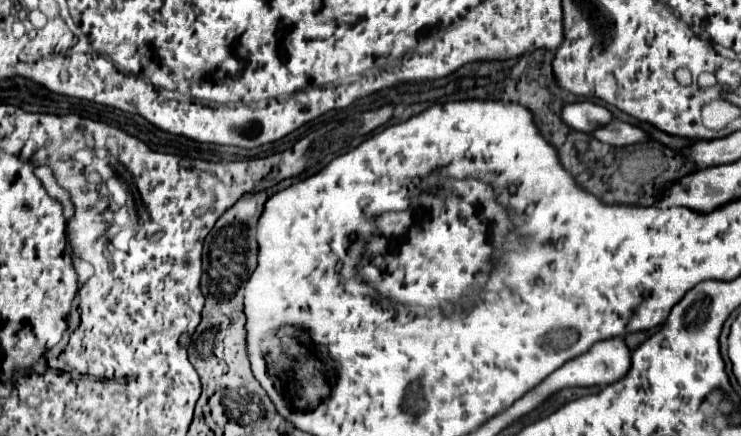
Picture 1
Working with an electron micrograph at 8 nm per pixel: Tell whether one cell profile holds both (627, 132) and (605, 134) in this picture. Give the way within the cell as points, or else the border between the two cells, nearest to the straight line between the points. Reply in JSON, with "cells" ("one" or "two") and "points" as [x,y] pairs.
{"cells":"one","points":[[616,137]]}

